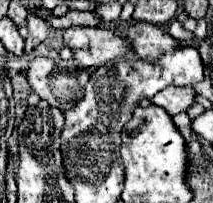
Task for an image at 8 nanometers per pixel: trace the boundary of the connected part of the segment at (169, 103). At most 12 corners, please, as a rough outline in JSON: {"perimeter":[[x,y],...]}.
{"perimeter":[[164,88],[154,104],[170,116],[196,104],[196,90]]}

